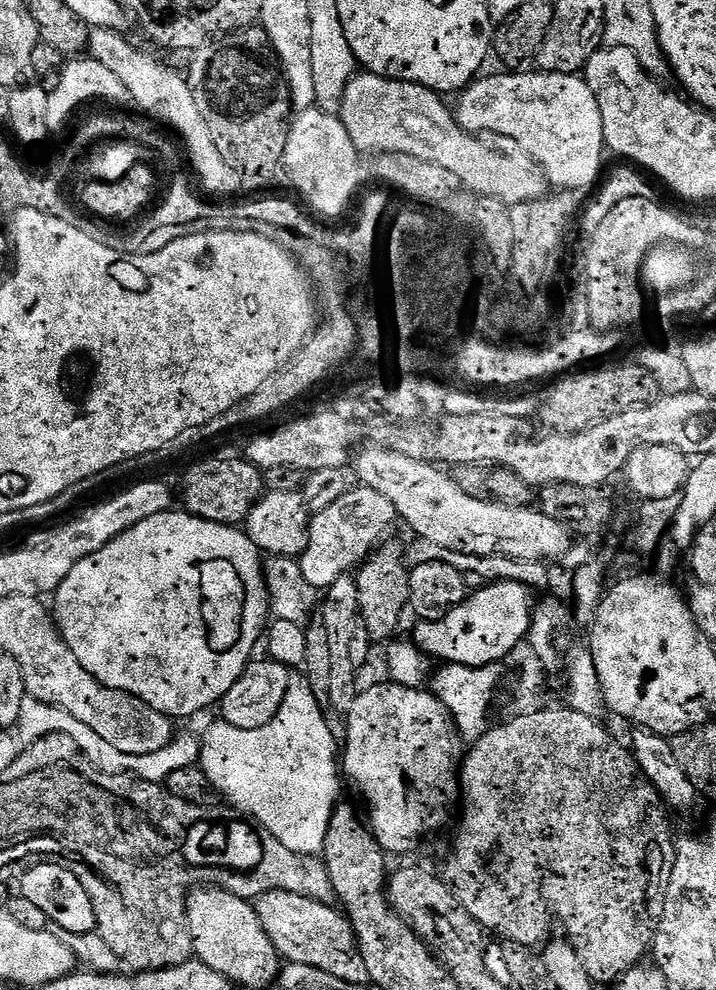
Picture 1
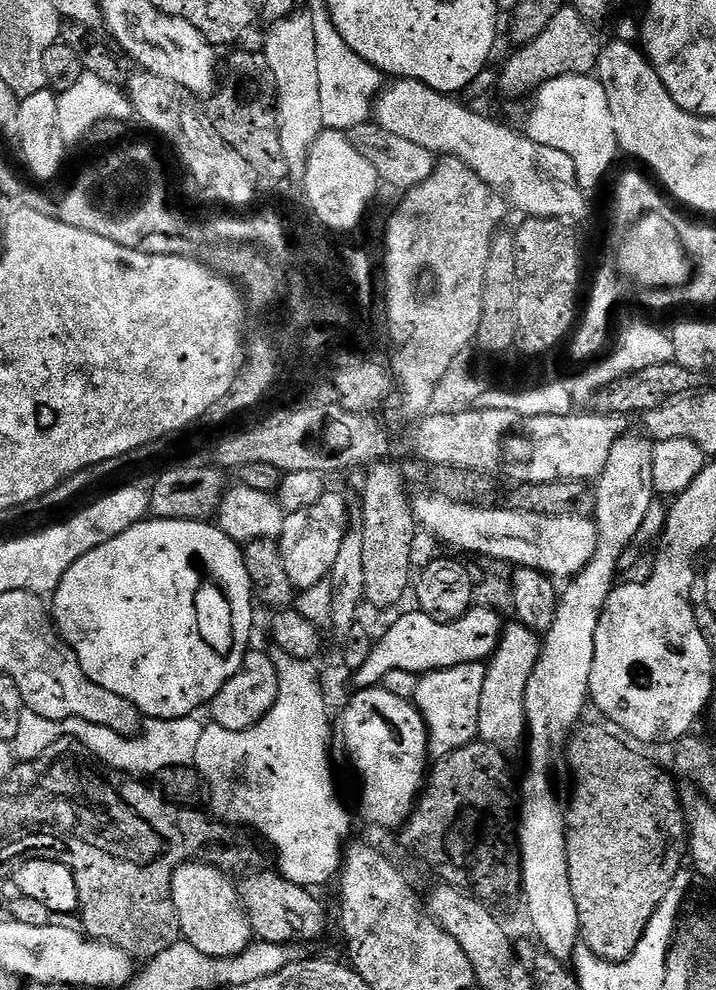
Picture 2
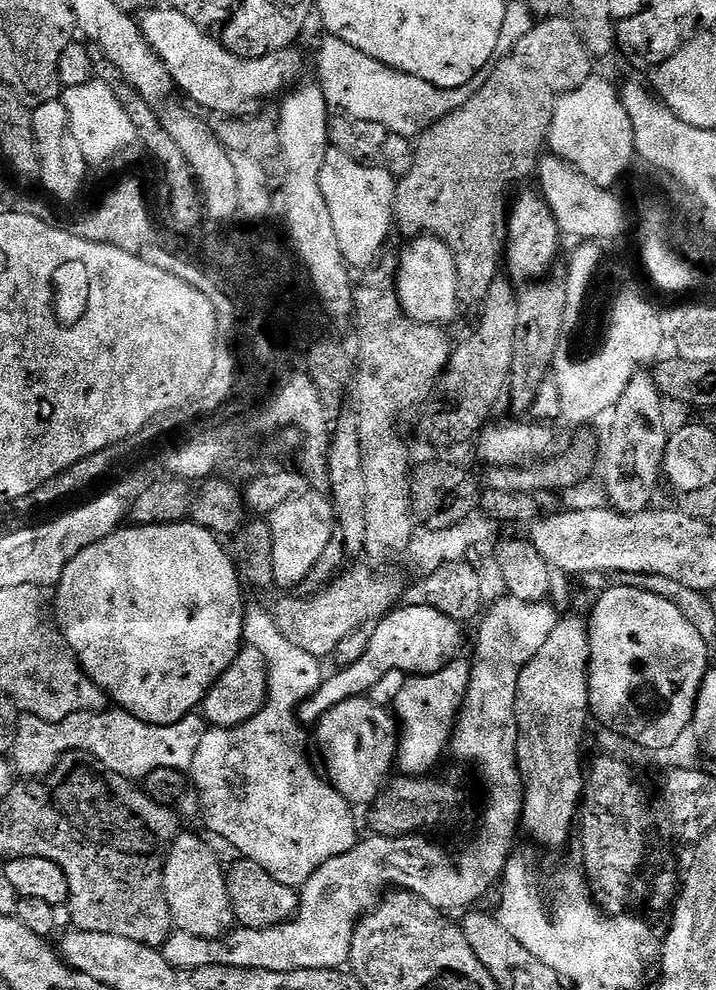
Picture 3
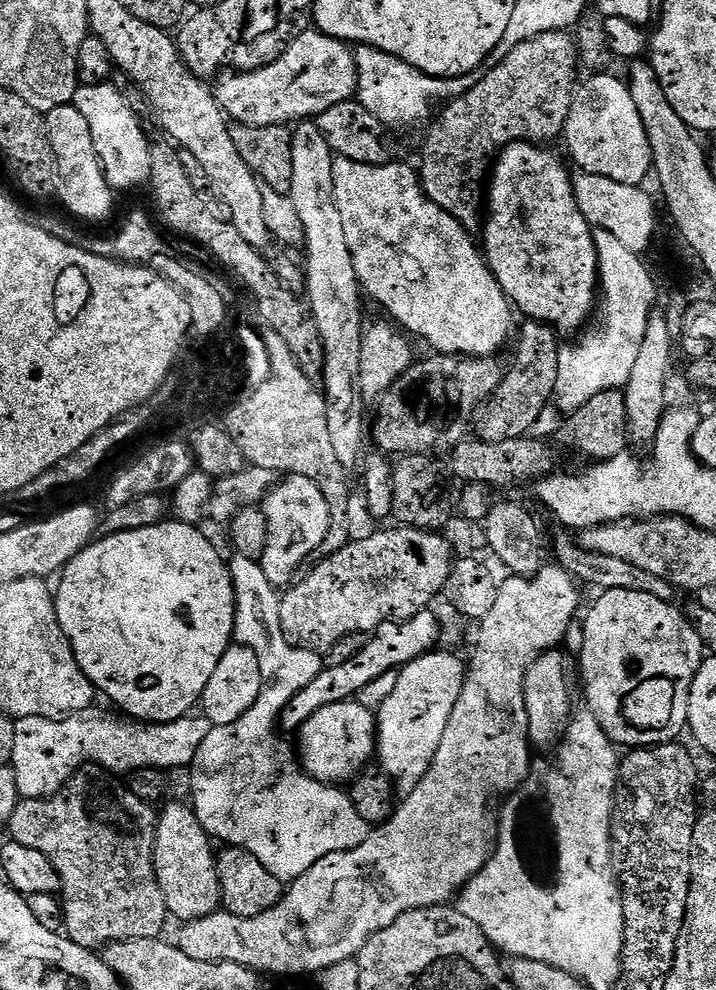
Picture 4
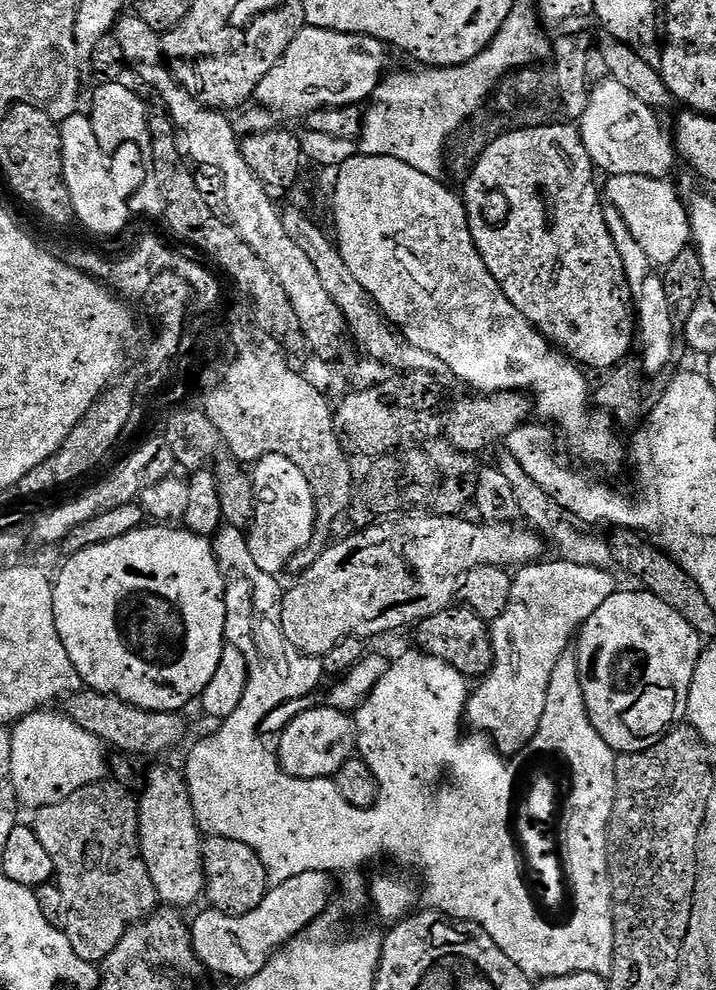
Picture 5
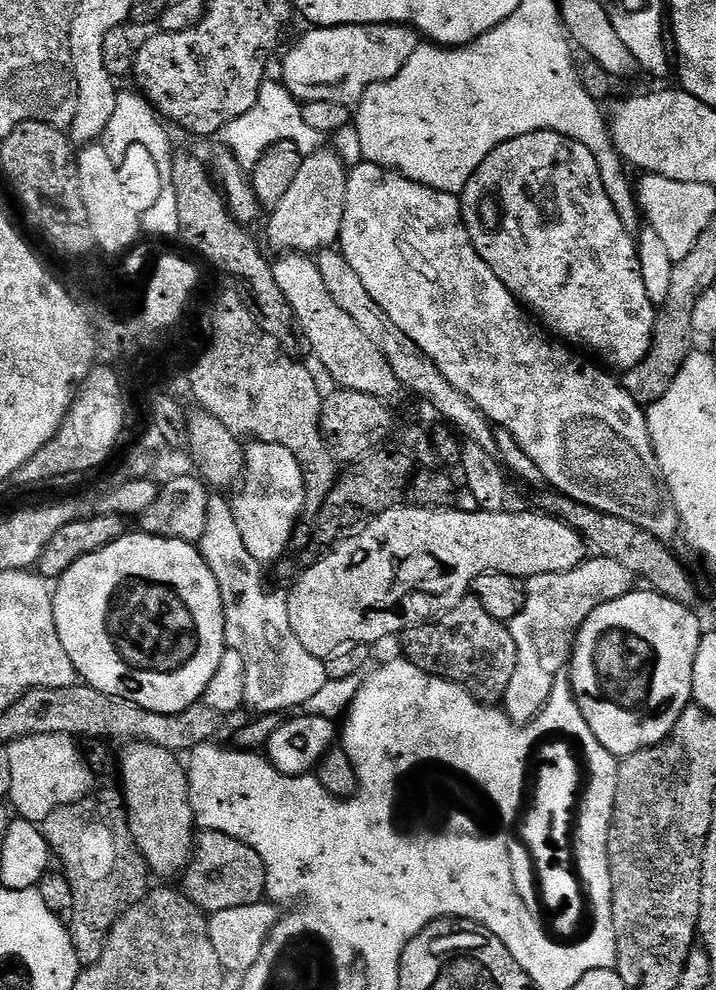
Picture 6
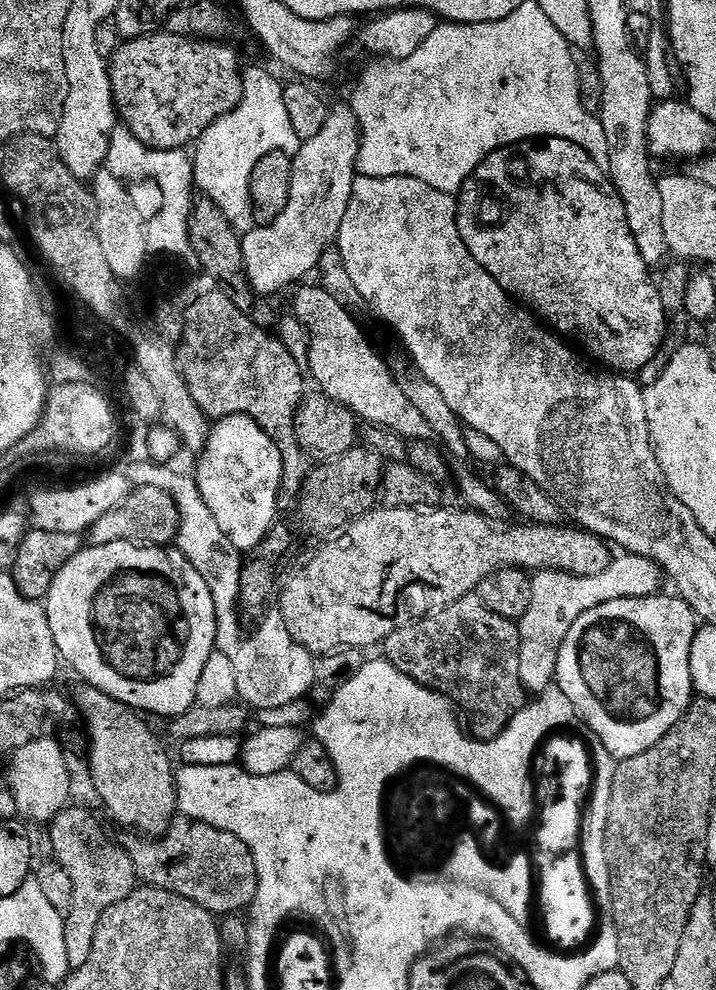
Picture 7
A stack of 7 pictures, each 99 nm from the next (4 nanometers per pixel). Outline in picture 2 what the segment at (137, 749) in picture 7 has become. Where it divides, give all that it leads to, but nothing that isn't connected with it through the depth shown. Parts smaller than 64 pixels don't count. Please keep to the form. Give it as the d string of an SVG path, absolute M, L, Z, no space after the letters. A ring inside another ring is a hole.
M187 862L172 876L172 901L178 914L181 937L214 958L240 955L254 940L237 885L228 880L231 880L229 873L203 862Z

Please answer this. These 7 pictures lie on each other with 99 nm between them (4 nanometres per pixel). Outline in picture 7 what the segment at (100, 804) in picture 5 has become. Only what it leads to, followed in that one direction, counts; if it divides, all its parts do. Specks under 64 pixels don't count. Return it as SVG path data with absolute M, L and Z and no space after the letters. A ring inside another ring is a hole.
M76 807L65 808L50 824L56 852L64 856L60 858L64 867L71 873L71 881L74 882L75 888L71 915L66 920L66 946L69 950L69 964L74 970L86 966L86 962L92 960L93 942L103 914L130 897L140 880L131 853L125 847L115 848L112 845L103 822L90 809Z

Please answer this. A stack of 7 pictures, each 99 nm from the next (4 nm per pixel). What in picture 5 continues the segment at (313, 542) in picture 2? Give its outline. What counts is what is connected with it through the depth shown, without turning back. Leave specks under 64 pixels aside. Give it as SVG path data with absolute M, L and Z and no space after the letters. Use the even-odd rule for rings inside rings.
M270 454L257 460L250 468L252 495L256 501L252 523L246 529L246 539L250 558L254 558L254 566L274 577L307 546L312 540L312 527L317 527L316 497L312 495L312 487L290 462L290 458L282 458L282 454Z

